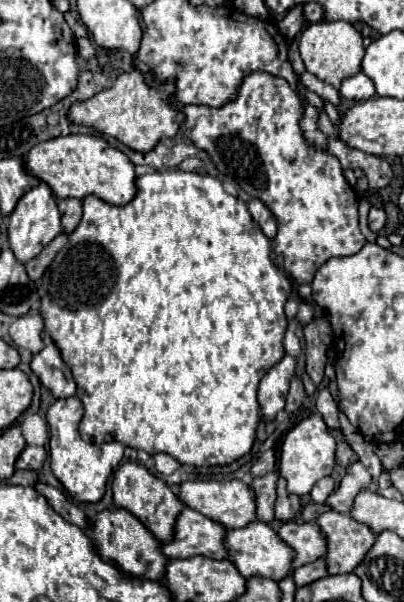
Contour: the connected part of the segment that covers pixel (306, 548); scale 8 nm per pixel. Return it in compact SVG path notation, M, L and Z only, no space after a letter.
M284 522L284 526L278 530L278 536L294 550L294 558L292 558L294 570L326 554L326 542L322 540L318 524Z

